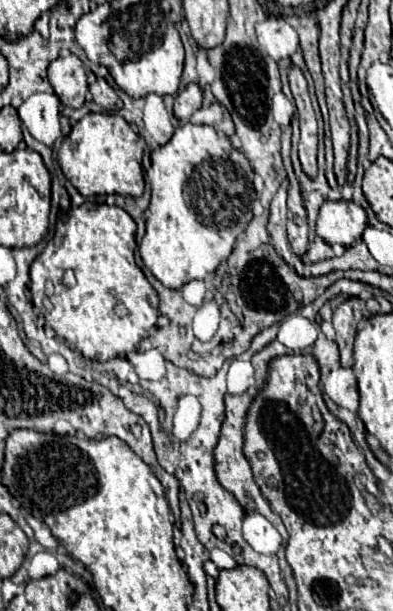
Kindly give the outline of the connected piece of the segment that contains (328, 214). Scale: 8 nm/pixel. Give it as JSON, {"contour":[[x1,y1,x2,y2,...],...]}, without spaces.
{"contour":[[327,200,317,218,317,236,327,244,353,246,367,228,367,214,355,202]]}

